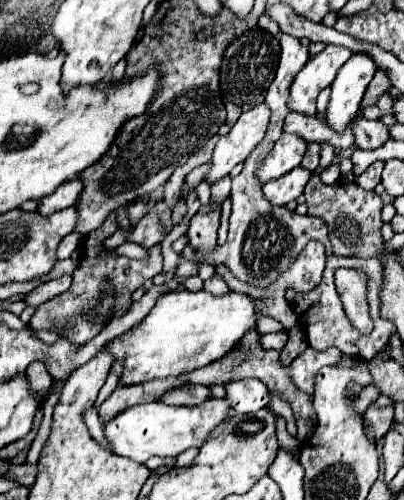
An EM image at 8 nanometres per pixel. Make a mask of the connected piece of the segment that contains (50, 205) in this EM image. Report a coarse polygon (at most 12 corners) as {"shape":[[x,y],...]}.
{"shape":[[73,178],[51,196],[39,200],[39,212],[49,216],[77,204],[83,182]]}

